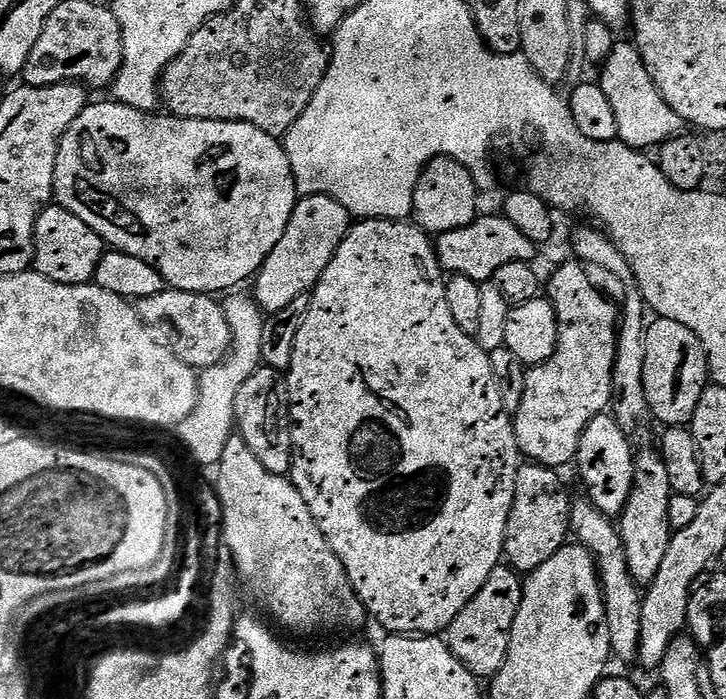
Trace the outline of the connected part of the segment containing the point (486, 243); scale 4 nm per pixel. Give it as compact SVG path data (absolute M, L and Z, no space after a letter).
M502 214L496 216L477 215L476 220L460 229L437 235L434 240L436 257L445 273L452 276L465 276L477 282L491 281L498 274L498 269L510 262L535 261L538 245L530 242L522 230L514 226Z

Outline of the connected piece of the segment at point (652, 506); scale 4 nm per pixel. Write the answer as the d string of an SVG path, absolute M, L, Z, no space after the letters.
M637 451L634 456L634 482L630 498L619 514L618 527L622 546L626 550L626 566L630 566L634 582L641 586L654 582L662 567L666 550L670 547L673 534L670 526L670 498L673 494L666 462L662 462L659 451Z

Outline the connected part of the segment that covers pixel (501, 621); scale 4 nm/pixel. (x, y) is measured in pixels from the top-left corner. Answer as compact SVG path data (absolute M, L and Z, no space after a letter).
M501 566L486 578L486 586L466 602L462 614L450 622L446 630L446 643L457 658L478 678L494 678L506 662L510 650L510 634L514 630L514 618L522 602L524 580L521 573L511 566Z

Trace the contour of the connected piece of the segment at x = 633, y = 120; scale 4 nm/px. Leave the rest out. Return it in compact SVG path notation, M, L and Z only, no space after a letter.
M616 43L614 50L610 50L610 58L604 60L599 72L598 82L610 101L610 107L614 109L621 144L641 150L656 150L670 138L681 135L685 127L684 119L669 106L666 98L662 98L658 86L654 86L654 78L650 78L635 43Z

